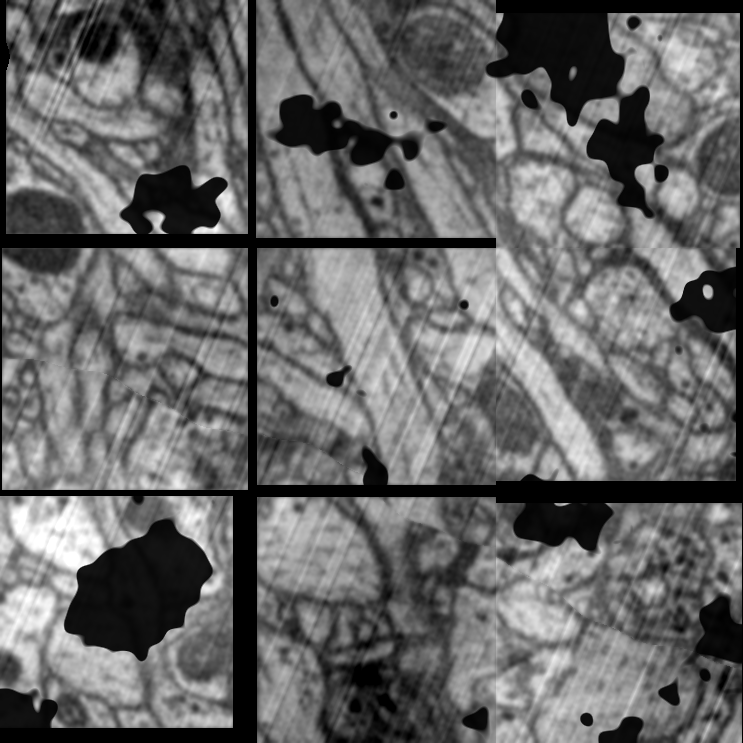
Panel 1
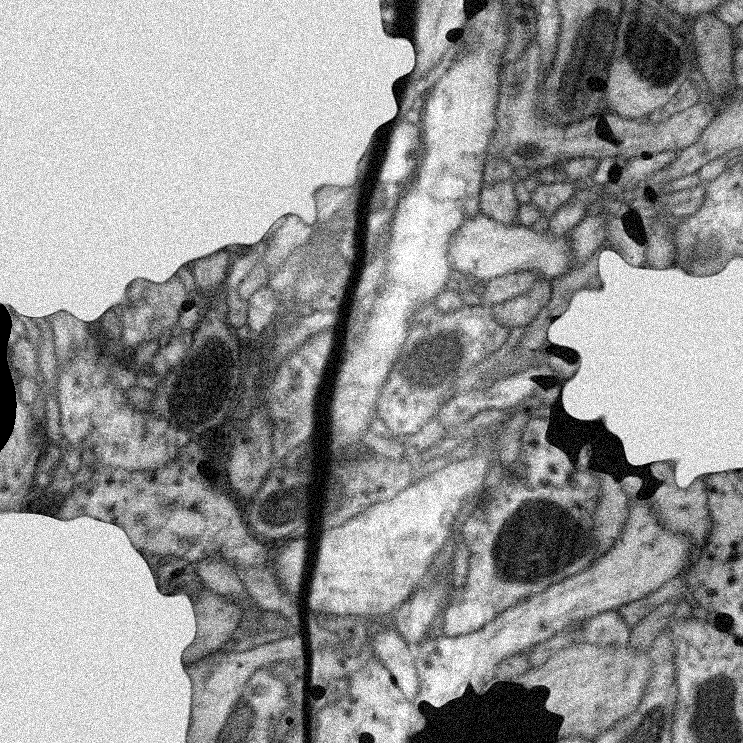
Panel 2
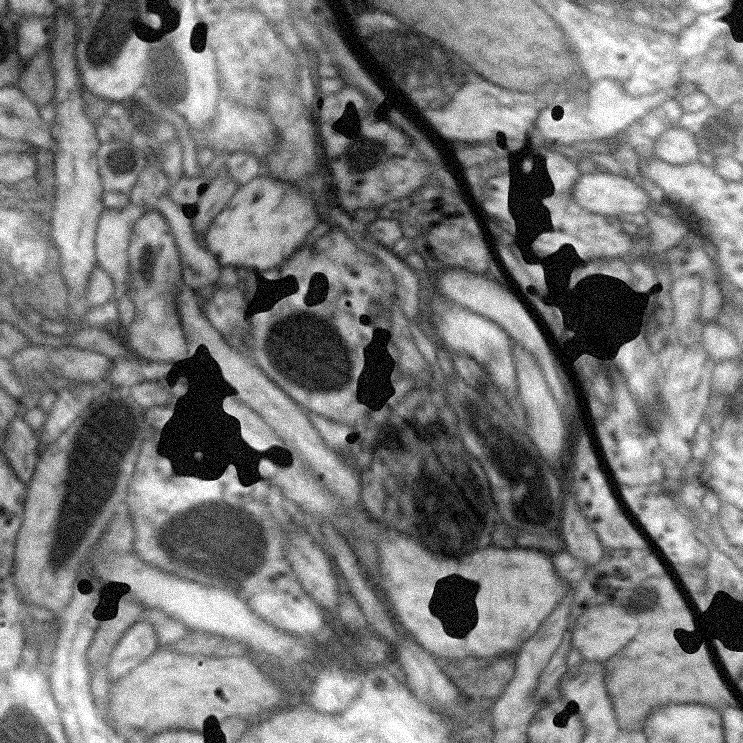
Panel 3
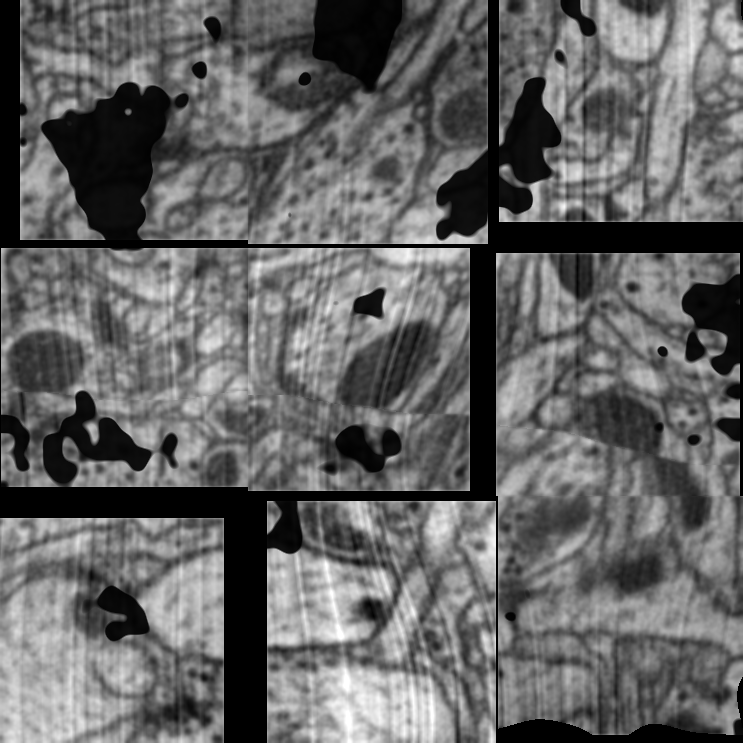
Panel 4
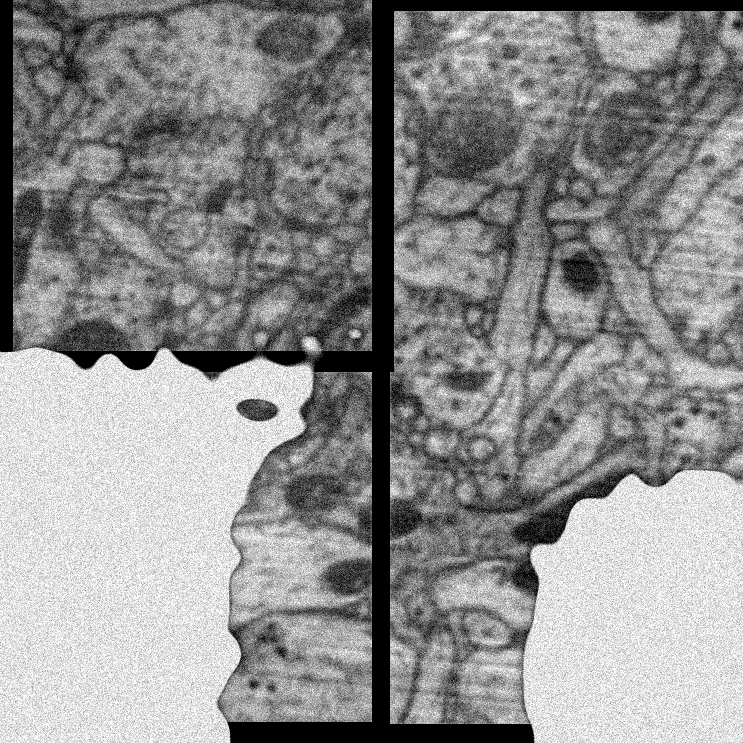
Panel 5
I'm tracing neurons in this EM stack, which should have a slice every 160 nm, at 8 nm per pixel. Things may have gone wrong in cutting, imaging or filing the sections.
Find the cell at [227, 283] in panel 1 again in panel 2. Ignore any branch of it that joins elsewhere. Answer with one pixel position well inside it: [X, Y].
[519, 311]

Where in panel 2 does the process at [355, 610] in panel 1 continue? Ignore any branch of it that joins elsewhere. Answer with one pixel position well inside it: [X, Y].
[398, 657]

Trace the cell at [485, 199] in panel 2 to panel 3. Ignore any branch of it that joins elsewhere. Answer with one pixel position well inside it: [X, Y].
[217, 195]

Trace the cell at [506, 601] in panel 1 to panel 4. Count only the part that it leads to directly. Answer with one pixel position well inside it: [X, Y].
[122, 668]

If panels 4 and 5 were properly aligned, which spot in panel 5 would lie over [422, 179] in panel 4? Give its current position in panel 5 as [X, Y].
[422, 199]

